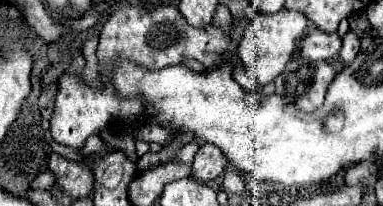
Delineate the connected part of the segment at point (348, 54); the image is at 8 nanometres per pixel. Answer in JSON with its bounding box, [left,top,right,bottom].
[339,30,359,66]

